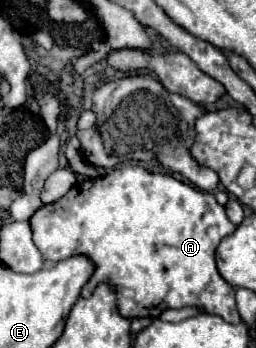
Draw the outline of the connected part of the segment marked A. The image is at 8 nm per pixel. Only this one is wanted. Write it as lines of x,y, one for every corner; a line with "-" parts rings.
121,166
109,170
101,178
75,184
61,200
41,206
29,220
33,242
45,262
61,262
71,256
87,256
93,264
93,276
83,286
81,296
87,298
99,282
109,280
117,292
117,308
126,318
157,318
163,312
163,302
169,290
169,308
197,306
205,314
221,316
225,322
239,324
235,306
235,290
217,272
215,248
221,238
235,230
225,208
217,204
213,194
195,190
171,176
149,174
141,166

